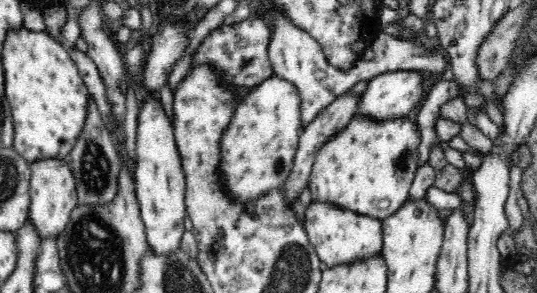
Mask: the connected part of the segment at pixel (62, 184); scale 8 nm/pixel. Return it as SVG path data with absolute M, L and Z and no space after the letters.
M56 157L37 160L30 165L30 170L28 219L32 221L41 239L56 239L66 228L73 209L78 206L75 180L71 174L69 161L57 160Z

